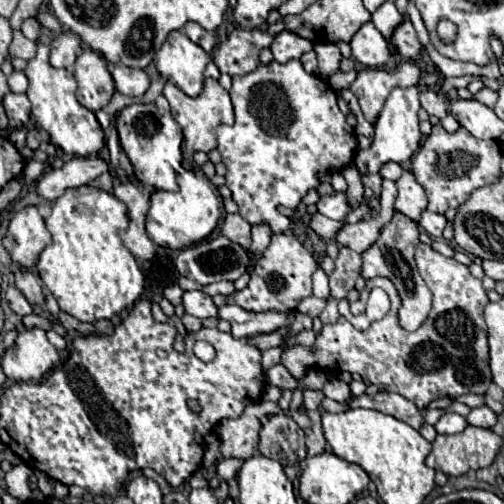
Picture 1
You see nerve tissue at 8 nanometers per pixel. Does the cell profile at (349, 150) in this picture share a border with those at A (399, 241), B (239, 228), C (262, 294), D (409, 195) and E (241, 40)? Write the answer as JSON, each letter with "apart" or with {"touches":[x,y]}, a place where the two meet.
{"A":"apart","B":{"touches":[245,218]},"C":{"touches":[282,232]},"D":"apart","E":{"touches":[246,73]}}

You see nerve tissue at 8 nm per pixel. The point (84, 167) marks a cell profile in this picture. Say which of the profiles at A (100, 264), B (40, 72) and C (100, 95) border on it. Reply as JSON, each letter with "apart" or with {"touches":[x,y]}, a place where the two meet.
{"A":{"touches":[68,189]},"B":{"touches":[82,156]},"C":"apart"}

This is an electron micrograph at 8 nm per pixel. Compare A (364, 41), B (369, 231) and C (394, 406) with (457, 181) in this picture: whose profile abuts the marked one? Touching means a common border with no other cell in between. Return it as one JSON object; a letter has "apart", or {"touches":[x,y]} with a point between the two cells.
{"A":"apart","B":"apart","C":"apart"}

